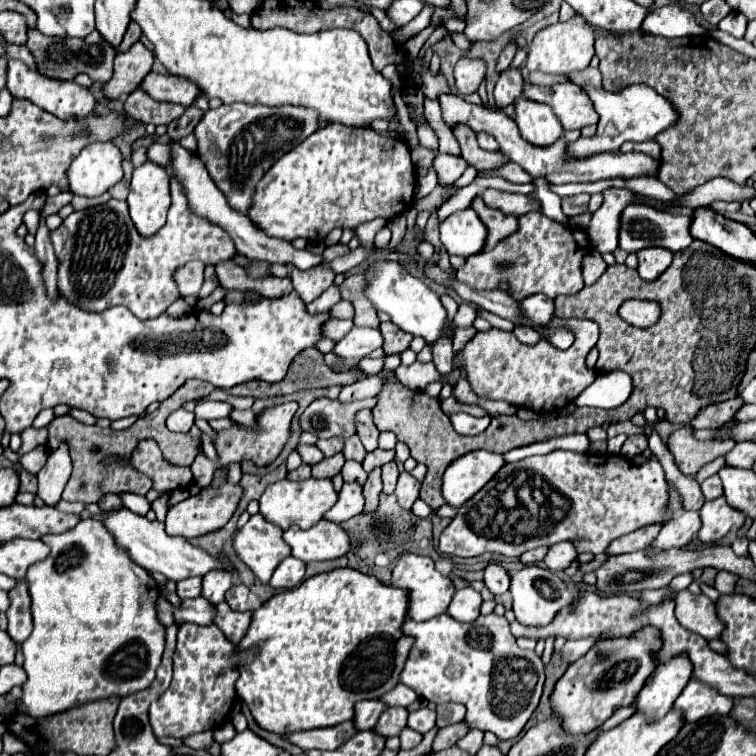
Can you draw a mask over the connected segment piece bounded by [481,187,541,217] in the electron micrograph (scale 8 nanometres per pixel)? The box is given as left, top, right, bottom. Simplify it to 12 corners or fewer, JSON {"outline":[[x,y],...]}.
{"outline":[[485,189],[487,207],[507,215],[541,209],[539,201],[499,189]]}

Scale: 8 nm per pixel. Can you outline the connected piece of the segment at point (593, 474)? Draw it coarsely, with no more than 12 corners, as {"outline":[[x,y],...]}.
{"outline":[[553,451],[507,463],[439,551],[603,553],[661,521],[659,459]]}

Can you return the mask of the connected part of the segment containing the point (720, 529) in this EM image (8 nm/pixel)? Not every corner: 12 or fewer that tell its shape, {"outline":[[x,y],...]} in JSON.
{"outline":[[725,497],[705,501],[699,513],[699,541],[717,543],[745,513]]}

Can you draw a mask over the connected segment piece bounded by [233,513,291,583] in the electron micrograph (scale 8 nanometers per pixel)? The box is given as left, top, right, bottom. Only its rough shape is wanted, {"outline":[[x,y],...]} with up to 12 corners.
{"outline":[[251,515],[235,551],[261,583],[291,555],[275,523]]}

